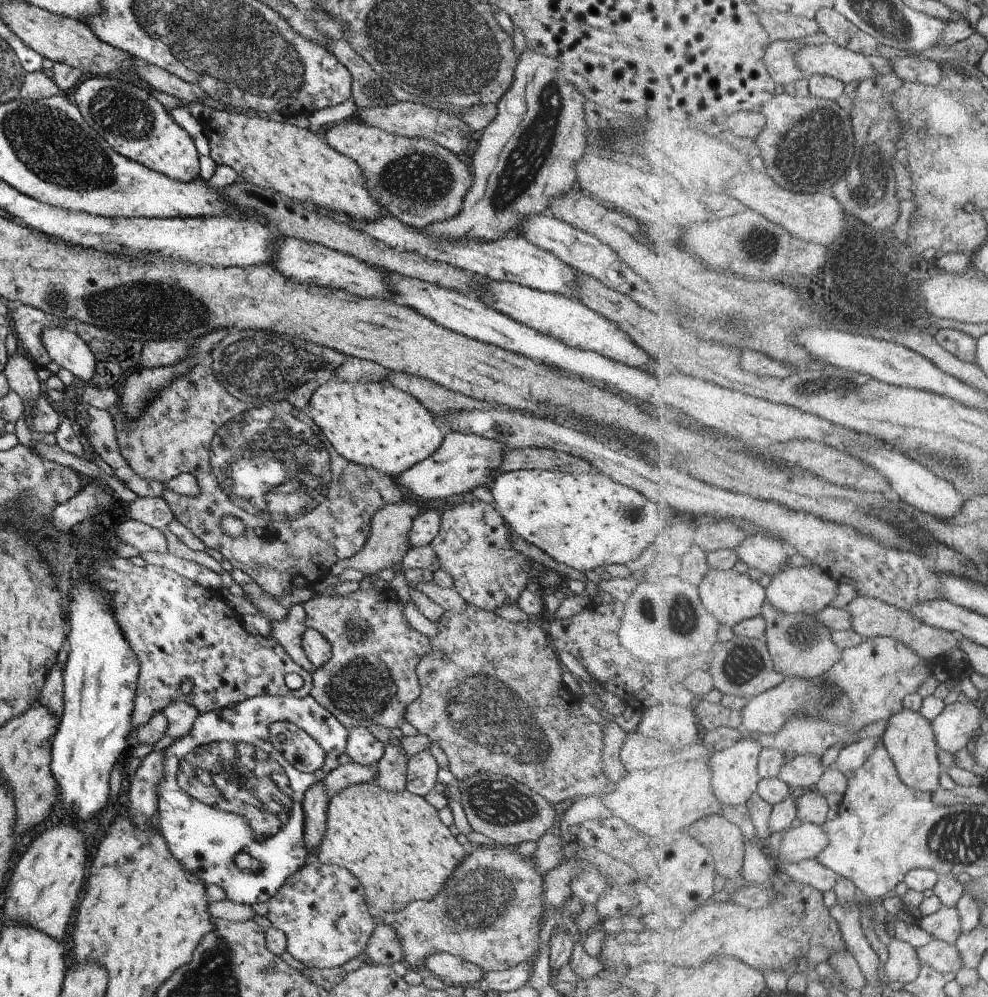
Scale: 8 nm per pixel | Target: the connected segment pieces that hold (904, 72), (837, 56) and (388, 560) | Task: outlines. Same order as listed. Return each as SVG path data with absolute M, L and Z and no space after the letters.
M891 58L894 75L905 82L921 83L935 87L942 77L942 69L939 64L929 60L917 60L917 58Z
M833 41L818 46L805 45L796 59L808 80L819 73L838 78L846 86L857 87L863 81L878 76L867 55L856 53Z
M413 500L405 502L389 503L382 506L373 513L370 520L370 529L368 537L362 546L362 549L348 559L343 559L333 563L328 572L331 576L339 576L340 572L345 569L358 570L362 575L381 575L386 576L391 568L391 564L400 562L405 551L409 547L408 532L413 519L418 515L419 510Z

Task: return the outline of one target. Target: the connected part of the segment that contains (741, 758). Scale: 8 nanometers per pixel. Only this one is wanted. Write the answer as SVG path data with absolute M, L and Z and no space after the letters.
M749 734L739 739L731 748L723 749L717 752L711 760L711 768L713 768L713 788L717 798L723 802L718 806L747 806L751 797L758 793L758 786L763 778L761 778L759 770L762 765L760 754L764 748L759 739L753 738L758 734Z

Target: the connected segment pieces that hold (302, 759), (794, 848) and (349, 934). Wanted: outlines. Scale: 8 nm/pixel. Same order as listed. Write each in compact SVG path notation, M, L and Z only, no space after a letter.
M285 720L267 726L271 746L293 767L302 773L321 768L325 758L323 750L306 732Z
M802 823L797 828L789 829L781 840L778 864L817 858L830 844L827 834L823 834L823 827L815 823Z
M316 861L304 864L277 889L277 892L266 900L267 913L264 917L279 929L286 938L287 951L295 960L306 967L333 968L341 966L351 958L363 958L363 952L375 927L373 918L369 915L367 904L363 898L361 883L346 868L323 864Z

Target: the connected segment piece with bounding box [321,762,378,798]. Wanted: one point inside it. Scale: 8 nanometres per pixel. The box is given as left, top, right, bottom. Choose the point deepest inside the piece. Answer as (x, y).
(349, 774)

